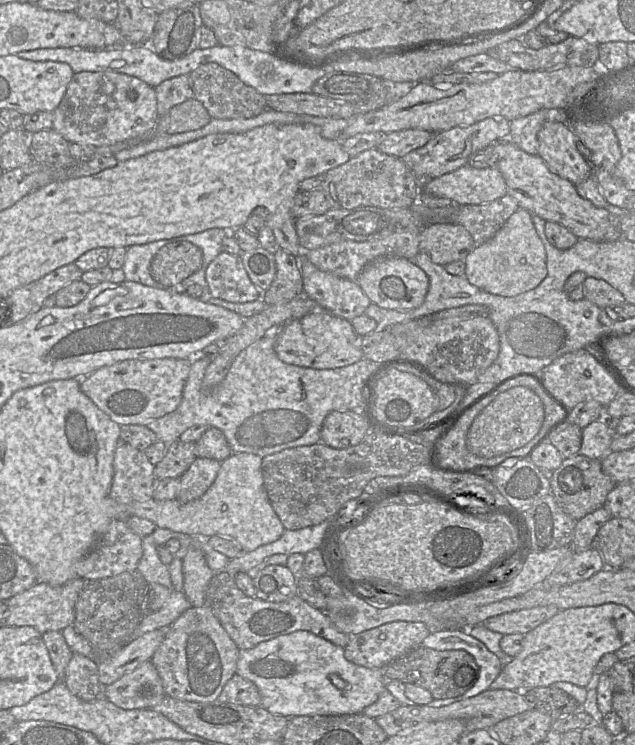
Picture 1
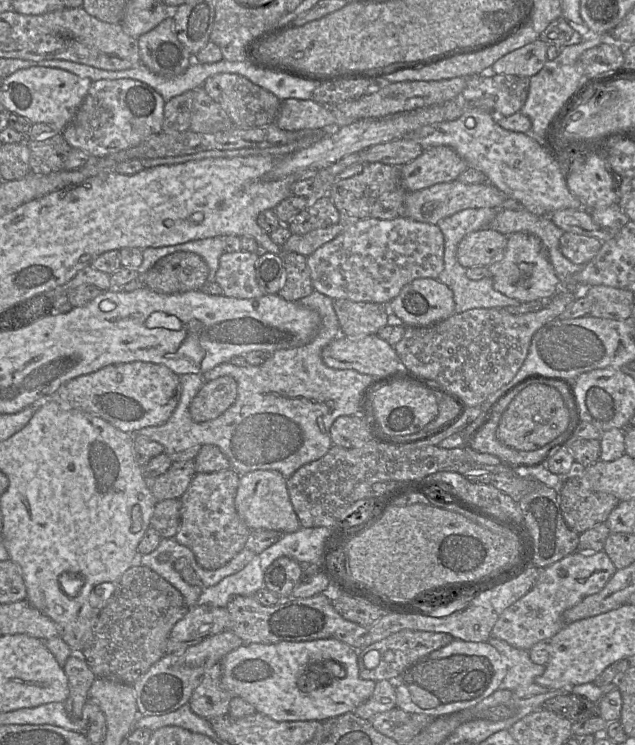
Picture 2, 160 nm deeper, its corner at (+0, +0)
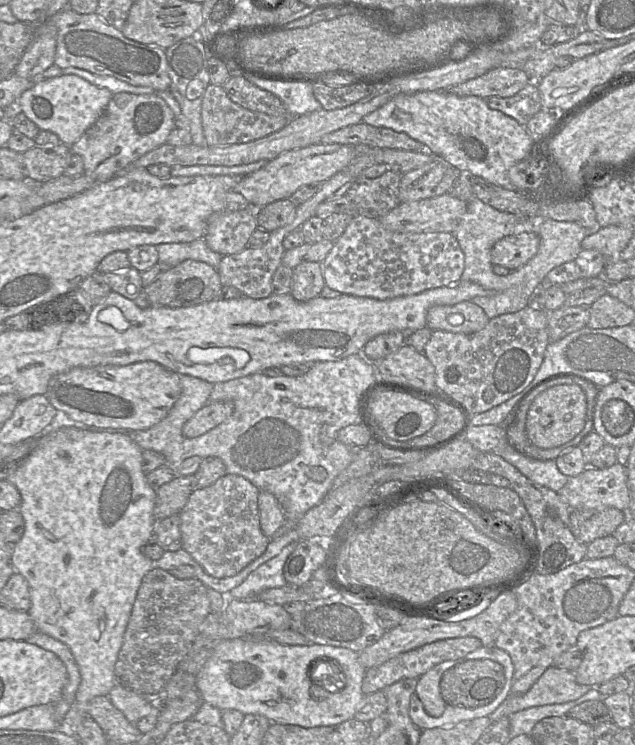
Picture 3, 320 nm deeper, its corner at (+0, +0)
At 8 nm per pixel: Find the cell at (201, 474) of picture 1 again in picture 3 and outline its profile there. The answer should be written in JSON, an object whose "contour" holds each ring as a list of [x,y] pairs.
{"contour":[[[226,473],[212,485],[195,489],[179,512],[182,549],[216,578],[231,577],[262,555],[270,539],[260,527],[260,490],[248,479]]]}

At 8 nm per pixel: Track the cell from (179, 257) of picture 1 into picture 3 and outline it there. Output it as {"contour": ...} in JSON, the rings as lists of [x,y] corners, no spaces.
{"contour":[[[190,259],[166,268],[152,283],[145,286],[143,291],[152,307],[181,308],[221,298],[223,285],[217,269],[207,263]]]}

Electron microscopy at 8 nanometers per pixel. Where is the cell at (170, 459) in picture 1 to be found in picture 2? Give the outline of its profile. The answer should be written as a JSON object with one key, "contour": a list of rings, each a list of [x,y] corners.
{"contour":[[[194,460],[172,461],[165,473],[150,482],[155,500],[180,499],[194,475]]]}

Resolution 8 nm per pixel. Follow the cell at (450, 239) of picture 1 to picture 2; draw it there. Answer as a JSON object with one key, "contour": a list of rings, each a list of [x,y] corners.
{"contour":[[[493,229],[467,234],[458,244],[456,258],[465,268],[490,266],[498,261],[507,246],[508,236]]]}

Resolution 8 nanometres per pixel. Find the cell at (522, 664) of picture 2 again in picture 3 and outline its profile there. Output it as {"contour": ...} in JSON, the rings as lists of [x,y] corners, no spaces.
{"contour":[[[556,666],[548,667],[533,686],[524,694],[509,697],[490,715],[492,722],[503,716],[530,707],[571,702],[582,697],[593,688],[579,684],[574,672]]]}

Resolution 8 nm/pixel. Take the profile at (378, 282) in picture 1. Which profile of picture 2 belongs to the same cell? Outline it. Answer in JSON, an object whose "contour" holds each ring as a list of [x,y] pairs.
{"contour":[[[433,278],[413,280],[387,306],[392,314],[403,321],[404,326],[429,326],[455,313],[453,292],[444,283]]]}

